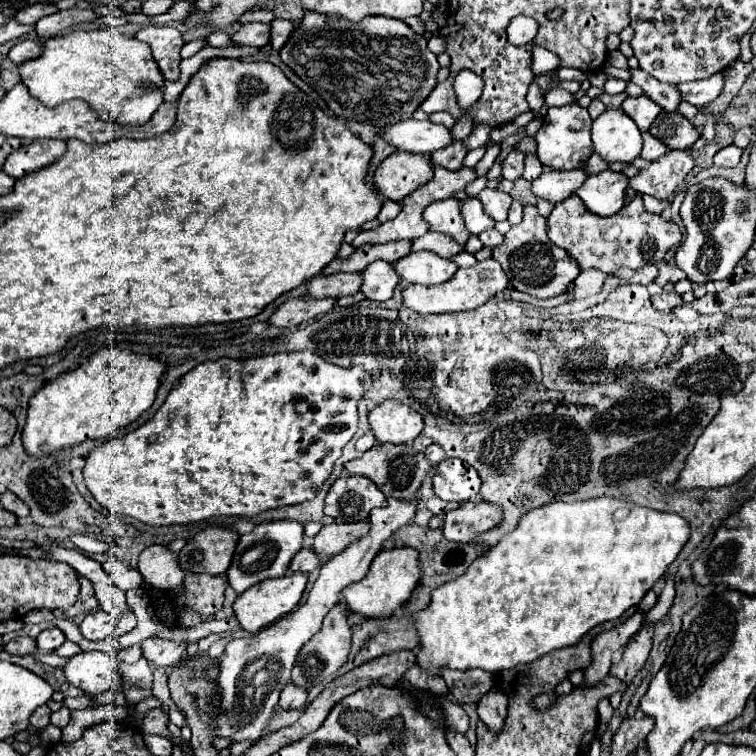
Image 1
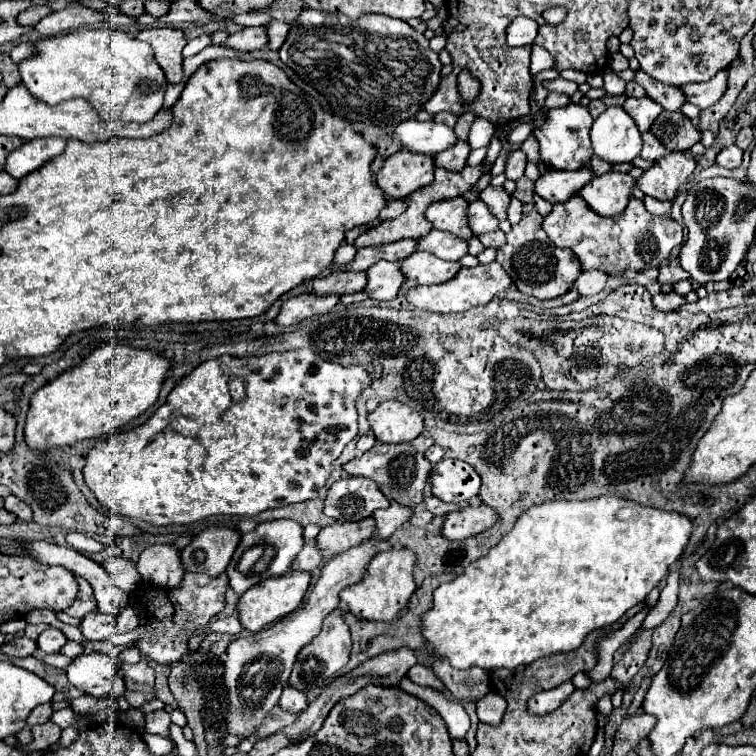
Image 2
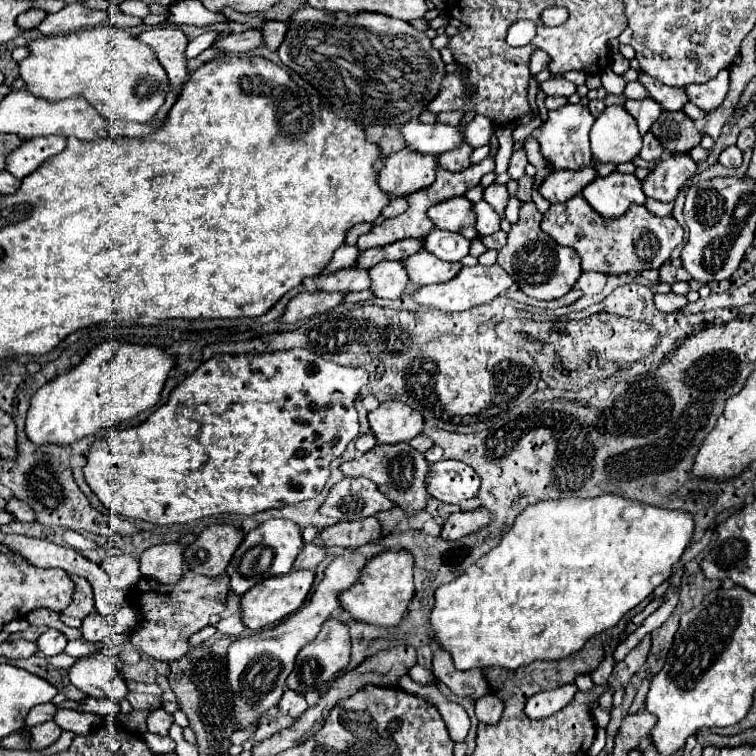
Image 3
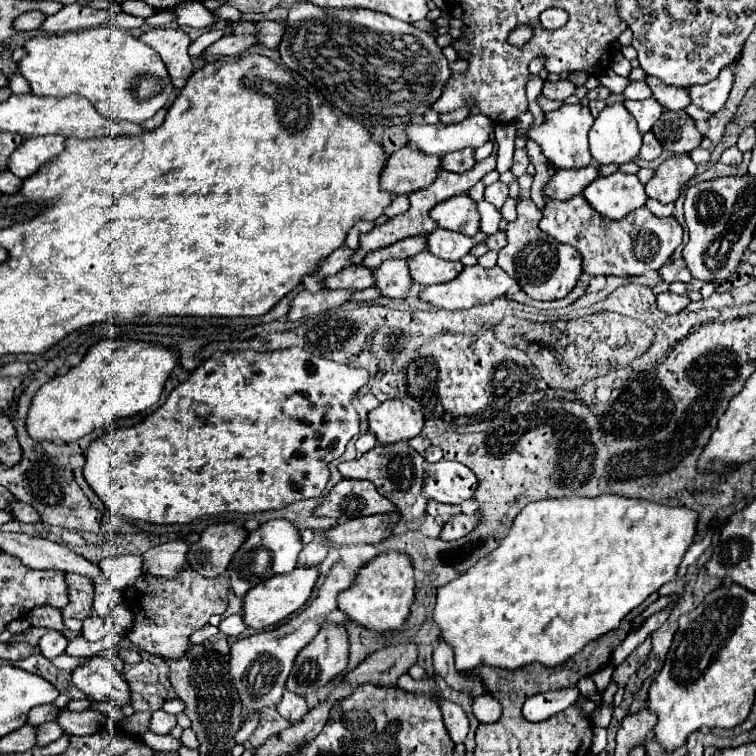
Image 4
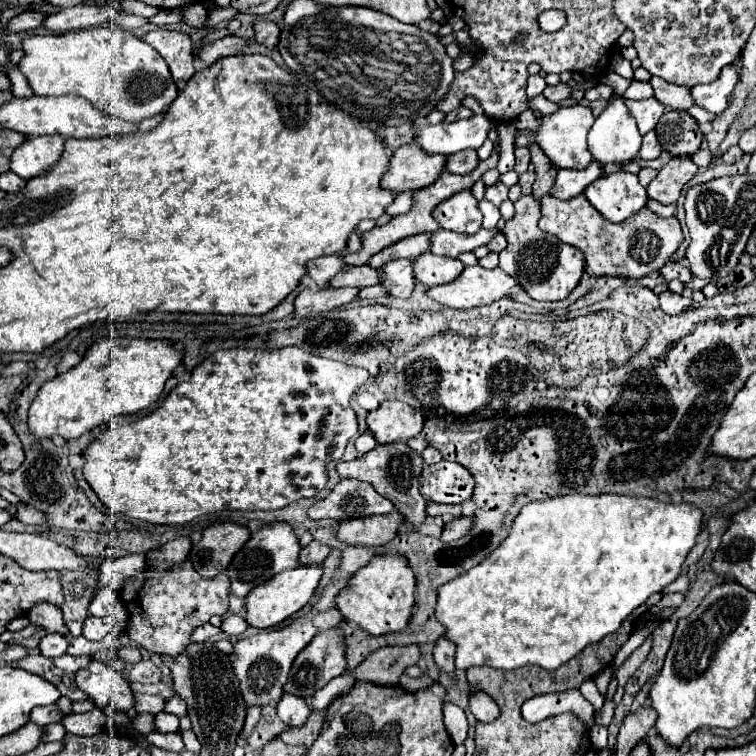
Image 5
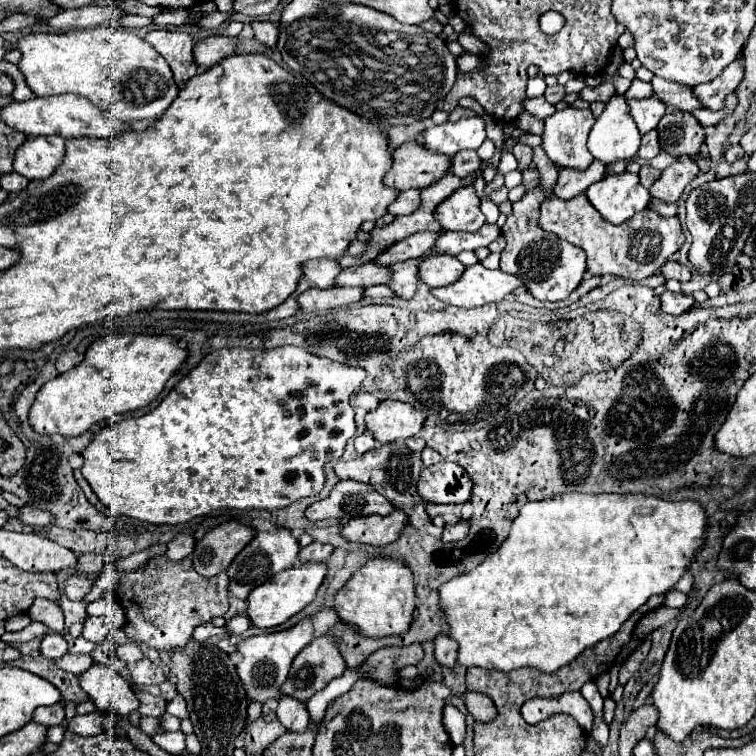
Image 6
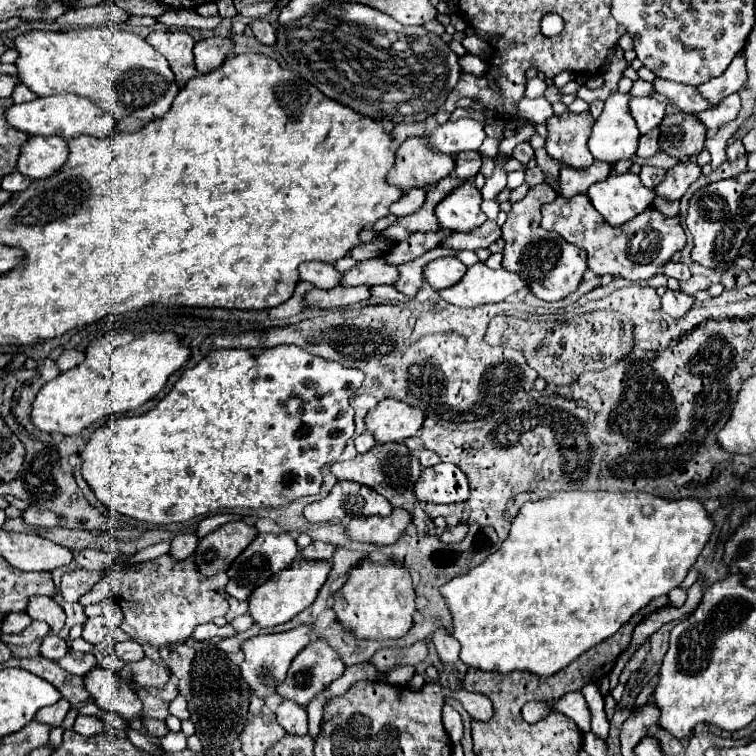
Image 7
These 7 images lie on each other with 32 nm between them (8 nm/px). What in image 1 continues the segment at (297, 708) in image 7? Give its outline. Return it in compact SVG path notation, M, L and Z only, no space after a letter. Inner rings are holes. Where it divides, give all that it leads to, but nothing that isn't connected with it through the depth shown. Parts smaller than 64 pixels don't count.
M286 684L284 692L280 694L280 706L282 708L300 708L306 704L308 692L304 688L298 688L296 684Z

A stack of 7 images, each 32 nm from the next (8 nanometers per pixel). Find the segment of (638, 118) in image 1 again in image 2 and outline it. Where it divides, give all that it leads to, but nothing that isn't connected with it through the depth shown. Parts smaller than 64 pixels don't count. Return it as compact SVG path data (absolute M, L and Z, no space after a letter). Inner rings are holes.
M644 96L644 98L626 98L622 108L634 118L640 132L648 132L652 122L662 112L662 106L658 102L654 102L654 100L650 100L648 96Z

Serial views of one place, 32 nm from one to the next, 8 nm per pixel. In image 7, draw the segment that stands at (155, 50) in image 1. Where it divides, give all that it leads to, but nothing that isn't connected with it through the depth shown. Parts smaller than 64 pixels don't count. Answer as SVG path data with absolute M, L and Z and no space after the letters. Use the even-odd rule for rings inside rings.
M154 30L146 36L146 42L154 46L170 64L176 84L182 88L190 78L198 74L194 66L194 38L188 32L180 30Z

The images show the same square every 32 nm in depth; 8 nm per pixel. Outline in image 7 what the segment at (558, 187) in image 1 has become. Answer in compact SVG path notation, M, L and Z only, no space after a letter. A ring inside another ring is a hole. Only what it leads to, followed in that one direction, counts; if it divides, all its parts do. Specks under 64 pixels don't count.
M594 160L594 164L586 170L576 170L576 168L570 168L570 166L564 166L560 170L560 176L558 176L558 194L562 198L572 198L576 194L584 194L586 188L598 180L606 180L606 176L610 174L610 164L606 162L598 162Z

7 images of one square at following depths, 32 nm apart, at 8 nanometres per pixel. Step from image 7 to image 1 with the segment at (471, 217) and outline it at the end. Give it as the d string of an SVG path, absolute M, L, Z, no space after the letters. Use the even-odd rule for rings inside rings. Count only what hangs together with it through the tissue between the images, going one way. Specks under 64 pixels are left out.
M446 198L442 202L428 204L424 210L424 220L430 224L432 232L440 232L450 236L456 244L466 244L470 232L460 216L460 202L454 198Z

